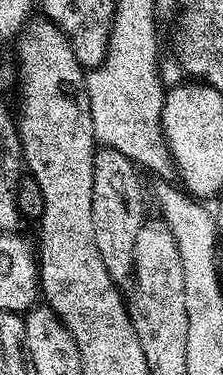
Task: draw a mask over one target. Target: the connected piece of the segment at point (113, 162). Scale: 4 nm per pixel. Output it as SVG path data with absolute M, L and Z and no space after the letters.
M102 148L94 155L94 183L92 184L92 232L96 232L96 248L100 248L100 260L104 260L104 268L108 268L108 276L112 276L112 280L119 284L129 283L134 277L134 249L136 248L136 236L139 235L143 223L147 221L146 214L146 198L148 202L148 194L142 191L142 182L138 179L140 173L139 167L126 155L122 155L119 151Z

